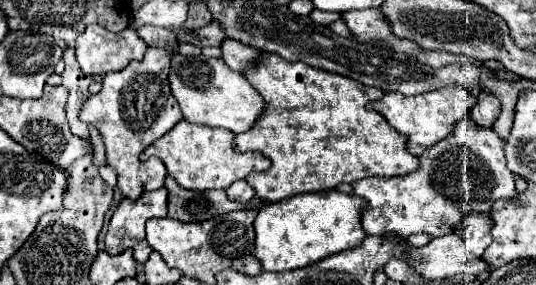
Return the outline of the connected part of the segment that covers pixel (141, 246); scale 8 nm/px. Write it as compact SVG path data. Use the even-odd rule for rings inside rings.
M165 188L151 190L151 192L143 192L137 200L123 198L121 204L117 206L115 214L111 216L111 222L109 222L109 228L107 228L107 234L105 234L107 252L119 254L119 252L131 248L133 250L133 258L137 262L141 262L141 264L147 262L147 258L149 258L149 254L153 250L147 244L147 240L145 240L145 222L149 218L165 218L165 216L167 216L167 190Z

